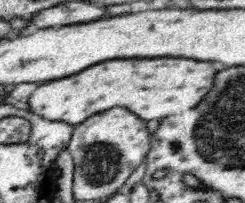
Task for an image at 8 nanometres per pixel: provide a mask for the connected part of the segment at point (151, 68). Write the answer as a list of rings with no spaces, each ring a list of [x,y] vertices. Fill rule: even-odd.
[[[181,58],[101,62],[69,78],[37,86],[27,98],[28,112],[47,122],[73,125],[85,122],[85,118],[97,112],[123,106],[143,120],[159,120],[195,106],[205,96],[205,90],[209,90],[211,78],[219,68],[213,62],[197,64]]]

